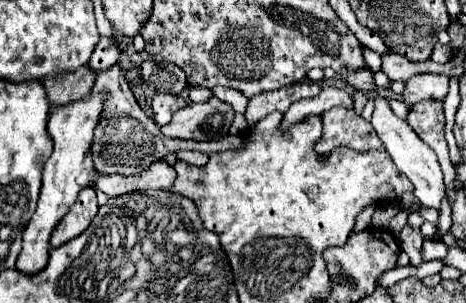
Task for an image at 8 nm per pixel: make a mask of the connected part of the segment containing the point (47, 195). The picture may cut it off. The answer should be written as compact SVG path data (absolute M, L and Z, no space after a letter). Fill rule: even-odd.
M107 92L97 96L87 96L87 100L75 100L75 104L67 104L67 108L55 108L51 112L47 130L53 138L53 154L49 156L47 164L43 166L43 186L41 196L37 202L37 210L23 230L23 250L17 258L17 270L25 274L35 274L47 266L49 260L49 236L57 222L65 216L65 212L75 204L77 194L81 188L87 188L97 178L93 168L93 130L101 120L103 102L107 100Z

